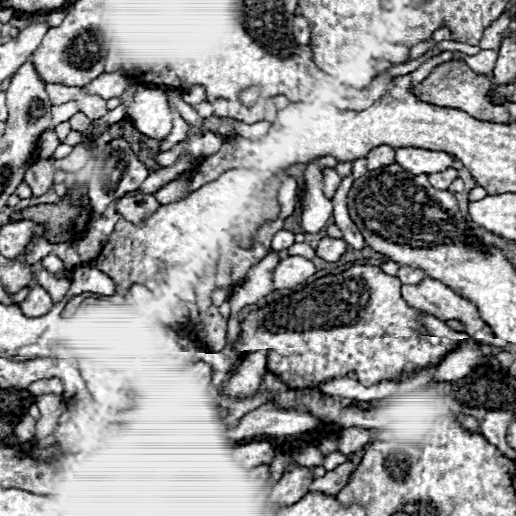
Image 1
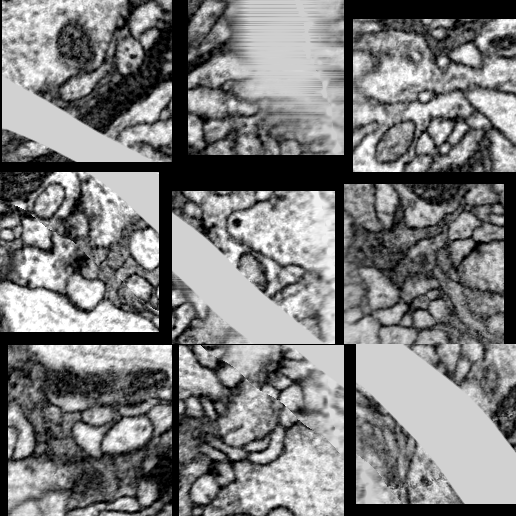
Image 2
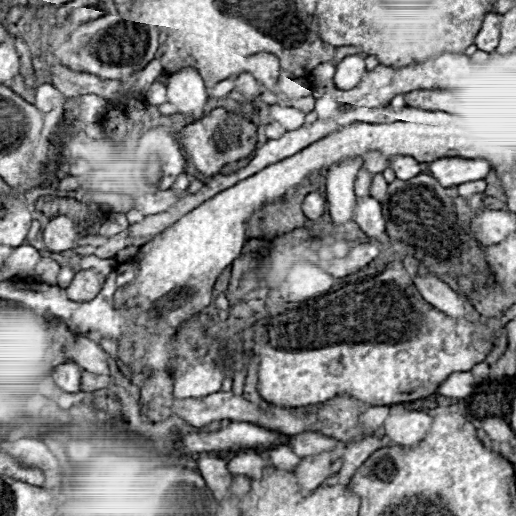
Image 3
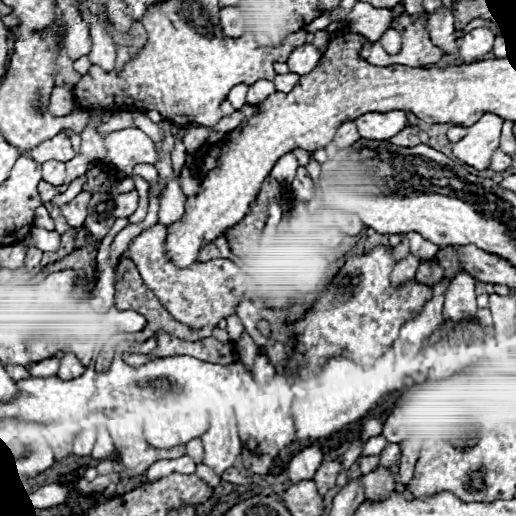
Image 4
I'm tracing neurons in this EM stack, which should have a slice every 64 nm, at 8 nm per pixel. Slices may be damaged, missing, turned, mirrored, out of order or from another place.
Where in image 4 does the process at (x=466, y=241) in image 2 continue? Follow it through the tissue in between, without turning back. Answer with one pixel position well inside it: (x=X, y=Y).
(x=41, y=238)

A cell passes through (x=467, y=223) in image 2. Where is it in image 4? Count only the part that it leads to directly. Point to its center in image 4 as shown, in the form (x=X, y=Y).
(x=35, y=256)

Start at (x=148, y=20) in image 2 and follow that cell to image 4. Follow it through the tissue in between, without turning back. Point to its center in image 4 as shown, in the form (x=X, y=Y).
(x=390, y=459)

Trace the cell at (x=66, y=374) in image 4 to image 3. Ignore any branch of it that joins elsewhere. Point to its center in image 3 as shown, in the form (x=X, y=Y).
(x=87, y=283)

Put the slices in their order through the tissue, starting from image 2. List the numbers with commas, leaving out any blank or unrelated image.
2, 4, 1, 3

